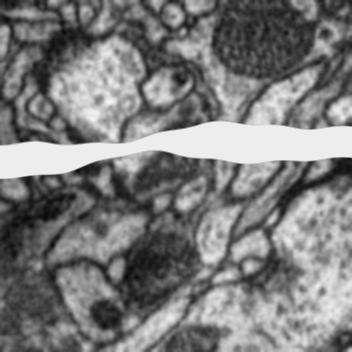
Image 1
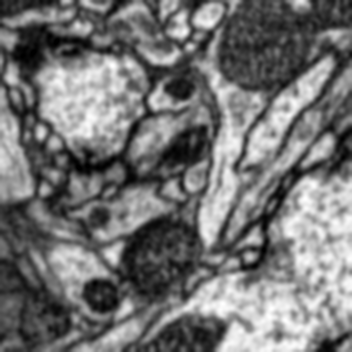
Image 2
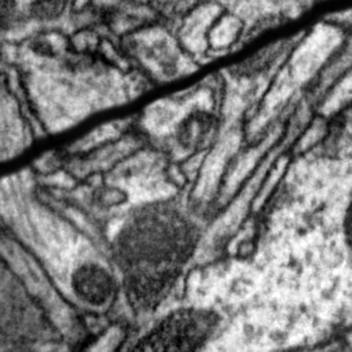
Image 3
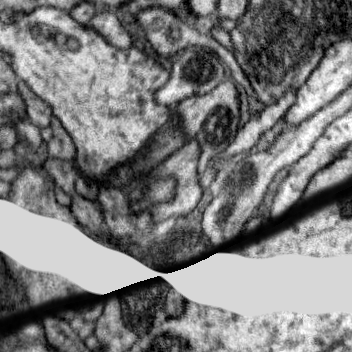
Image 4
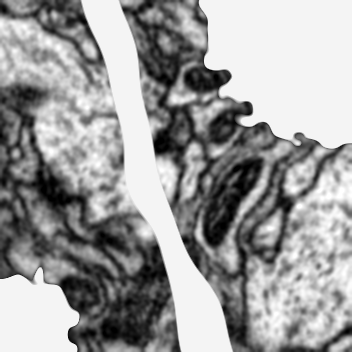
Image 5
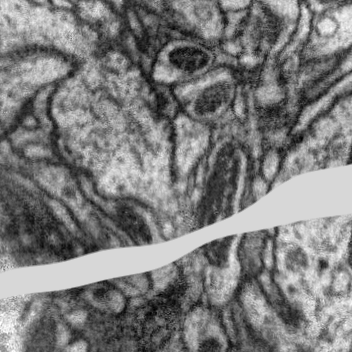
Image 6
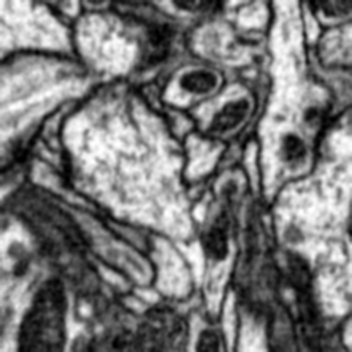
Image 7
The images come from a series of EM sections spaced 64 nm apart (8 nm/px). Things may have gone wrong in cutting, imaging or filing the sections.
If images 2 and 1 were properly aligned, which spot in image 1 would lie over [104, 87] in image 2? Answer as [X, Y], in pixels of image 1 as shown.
[104, 74]

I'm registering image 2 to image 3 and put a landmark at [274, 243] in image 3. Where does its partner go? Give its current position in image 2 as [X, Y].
[279, 252]

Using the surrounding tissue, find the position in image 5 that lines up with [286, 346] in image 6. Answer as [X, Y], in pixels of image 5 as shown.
[283, 322]

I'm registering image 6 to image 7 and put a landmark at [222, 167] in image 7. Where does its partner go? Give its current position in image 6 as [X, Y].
[216, 145]

